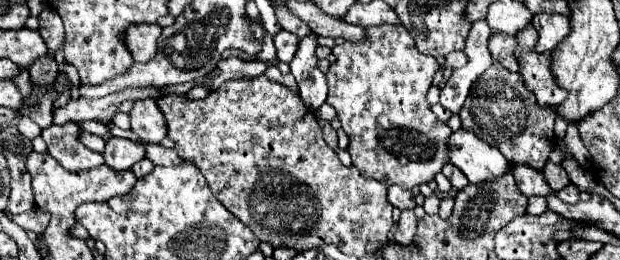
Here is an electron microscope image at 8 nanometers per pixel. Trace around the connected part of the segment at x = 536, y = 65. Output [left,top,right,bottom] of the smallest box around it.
[514,24,566,106]

